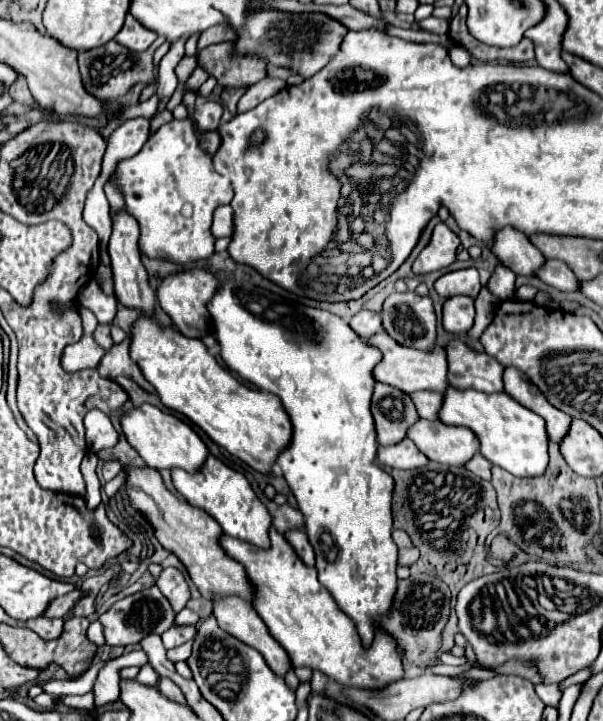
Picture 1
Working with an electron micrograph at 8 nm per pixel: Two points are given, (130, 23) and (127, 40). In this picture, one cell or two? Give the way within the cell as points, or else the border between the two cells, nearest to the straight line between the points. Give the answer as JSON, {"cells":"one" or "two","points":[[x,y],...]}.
{"cells":"one","points":[[134,35]]}

